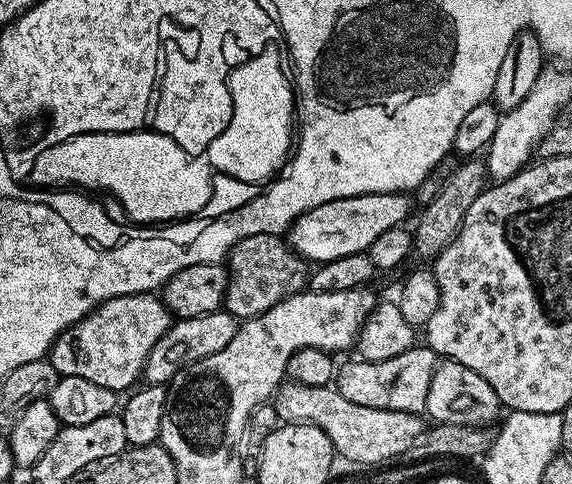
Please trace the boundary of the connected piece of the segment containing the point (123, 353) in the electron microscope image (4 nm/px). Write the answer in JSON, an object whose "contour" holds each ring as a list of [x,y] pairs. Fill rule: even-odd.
{"contour":[[[156,292],[119,295],[60,333],[47,360],[60,376],[87,379],[114,391],[129,391],[142,380],[151,349],[163,339],[170,324],[169,308]]]}

